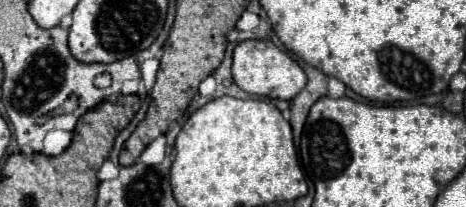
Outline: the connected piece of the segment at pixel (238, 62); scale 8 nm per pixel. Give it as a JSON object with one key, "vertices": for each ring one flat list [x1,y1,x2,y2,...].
{"vertices":[[248,39,234,47,232,77,234,83,246,93,286,101,294,99,306,85,306,73,300,69,300,65,268,40]]}

